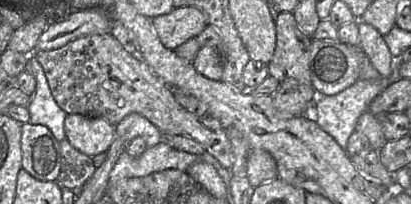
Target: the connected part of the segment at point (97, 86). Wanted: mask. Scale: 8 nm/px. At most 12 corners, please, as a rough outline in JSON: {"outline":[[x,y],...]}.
{"outline":[[111,34],[35,53],[68,114],[137,113],[226,169],[225,129],[185,110]]}

